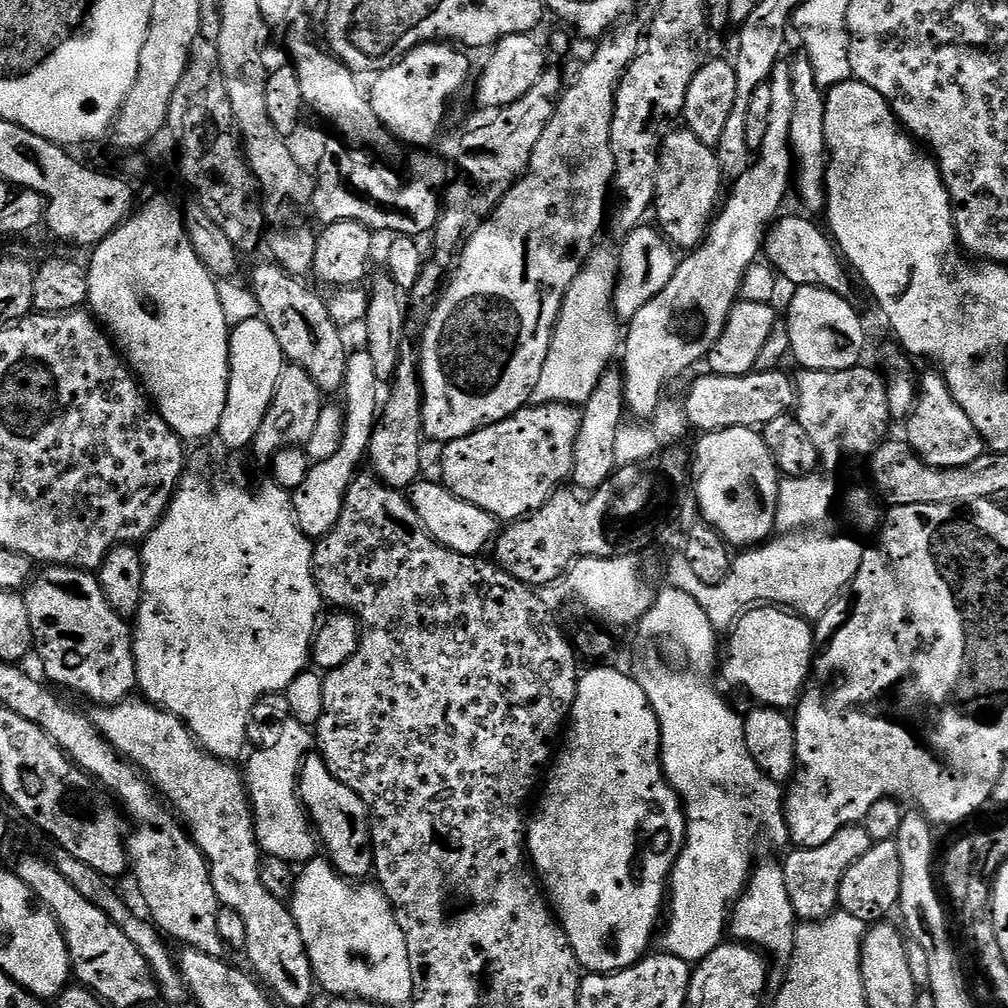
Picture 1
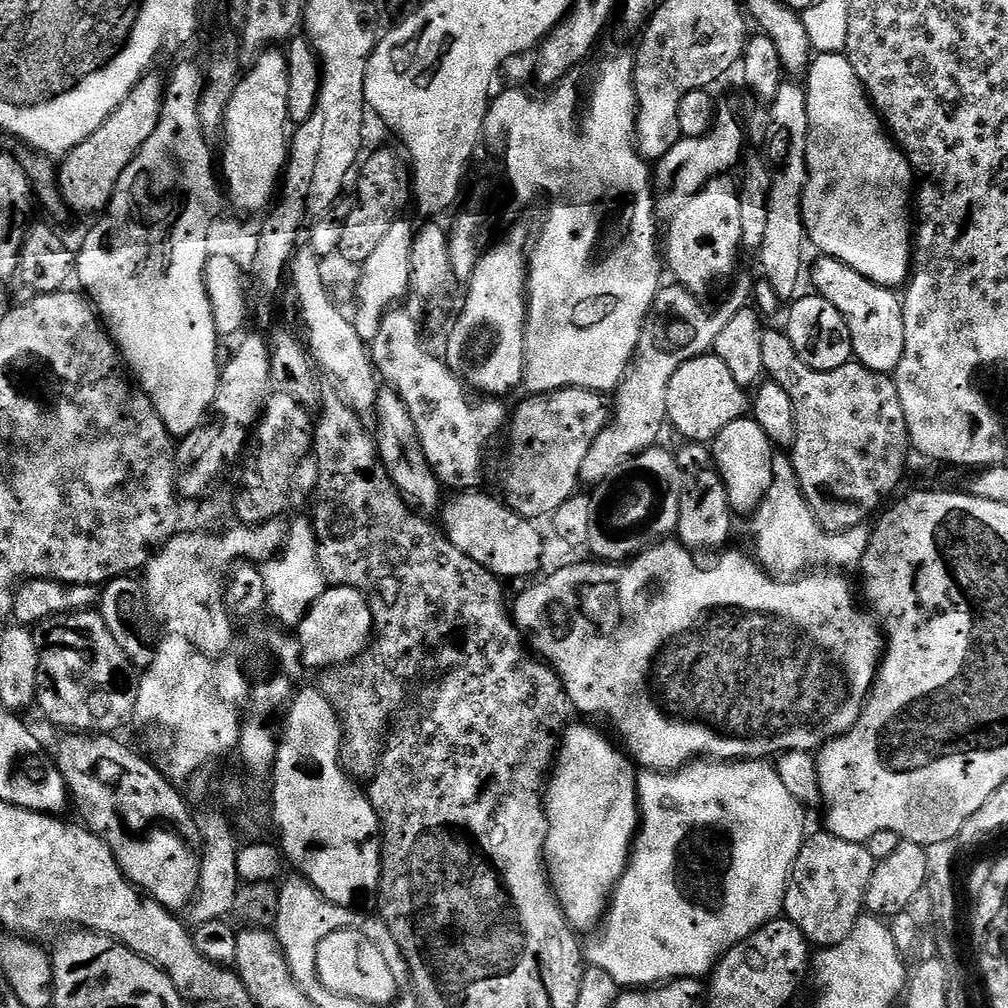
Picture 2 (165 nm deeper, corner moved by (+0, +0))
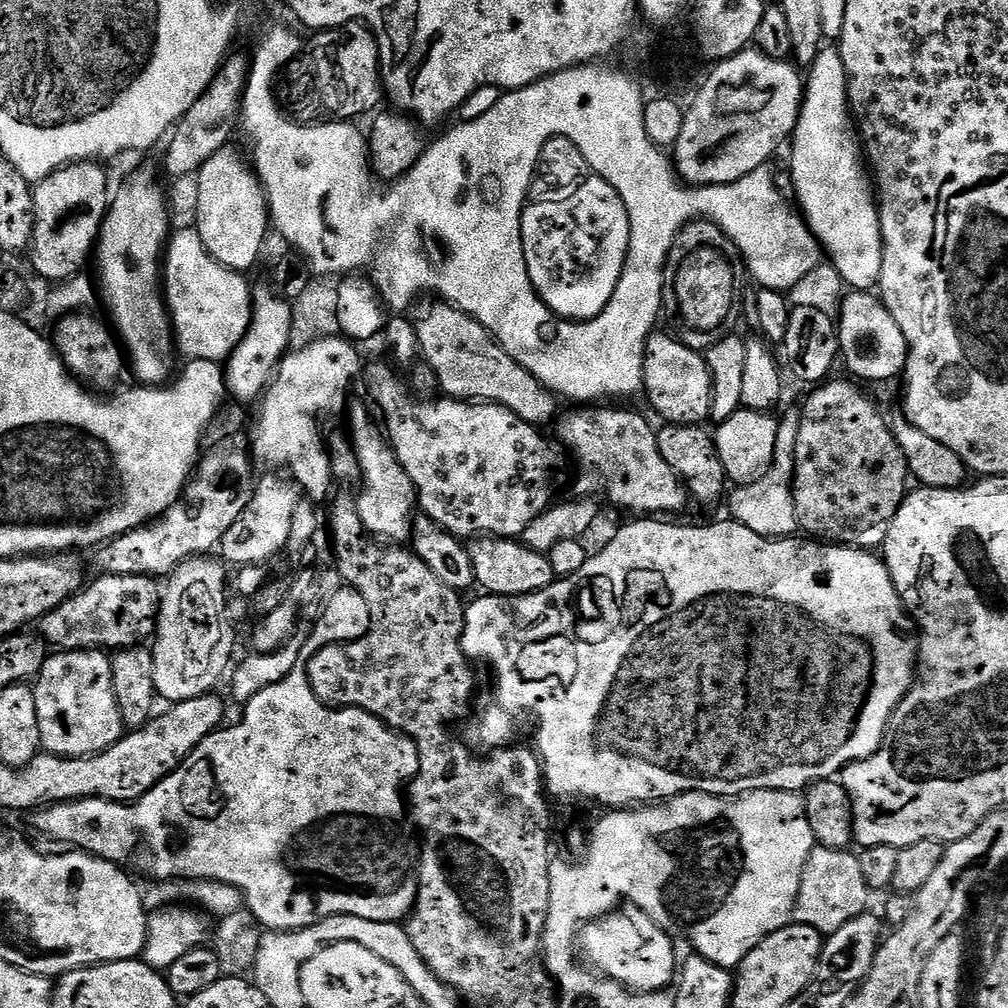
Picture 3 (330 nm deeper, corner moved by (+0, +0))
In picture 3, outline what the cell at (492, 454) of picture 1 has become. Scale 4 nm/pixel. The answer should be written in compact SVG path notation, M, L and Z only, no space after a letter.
M580 406L577 412L568 412L555 421L555 439L569 453L576 455L580 463L580 484L588 488L596 479L604 487L608 500L612 504L621 504L624 508L636 512L632 514L664 514L660 512L680 512L690 504L688 489L684 481L666 466L666 458L662 458L662 450L658 450L657 429L644 416L636 412L627 412L624 408L604 408L608 406Z

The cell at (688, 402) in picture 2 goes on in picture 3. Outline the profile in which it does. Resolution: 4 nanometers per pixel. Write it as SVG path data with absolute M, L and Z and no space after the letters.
M653 331L644 348L645 397L665 423L703 425L711 415L712 379L707 359L675 335L660 331Z

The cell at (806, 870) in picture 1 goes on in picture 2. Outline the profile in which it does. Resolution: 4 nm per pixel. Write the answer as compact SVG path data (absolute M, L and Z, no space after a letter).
M827 830L807 837L798 850L785 890L783 915L808 939L809 945L833 948L854 930L865 911L864 899L878 861L867 844L846 842Z

